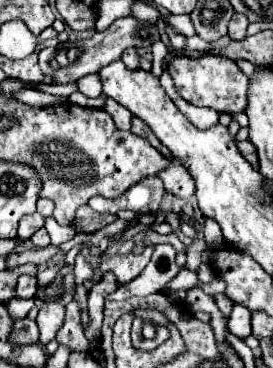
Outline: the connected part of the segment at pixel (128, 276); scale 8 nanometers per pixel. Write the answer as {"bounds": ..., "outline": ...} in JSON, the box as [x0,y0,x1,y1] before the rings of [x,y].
{"bounds":[101,247,153,285],"outline":[[[147,247],[147,249],[145,249],[143,253],[139,253],[139,255],[133,255],[133,253],[129,253],[129,255],[113,255],[113,257],[103,255],[101,271],[103,271],[103,273],[113,271],[113,273],[117,275],[117,281],[125,285],[125,283],[129,283],[131,279],[135,279],[135,277],[147,267],[147,263],[149,263],[149,259],[151,259],[151,253],[153,253],[153,249]]]}

